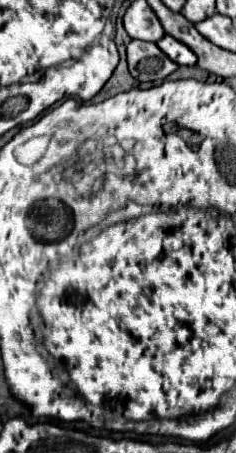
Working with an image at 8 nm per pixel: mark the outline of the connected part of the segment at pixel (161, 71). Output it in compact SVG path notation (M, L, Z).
M133 39L129 43L127 61L129 61L129 73L137 81L165 79L177 69L177 65L171 59L167 59L167 55L155 43L139 39Z

